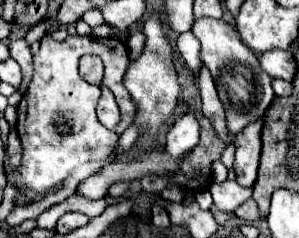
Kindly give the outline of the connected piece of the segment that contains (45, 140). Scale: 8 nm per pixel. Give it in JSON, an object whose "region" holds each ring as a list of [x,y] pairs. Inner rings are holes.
{"region":[[[46,34],[40,40],[40,50],[34,54],[34,76],[32,82],[26,90],[26,94],[22,96],[20,104],[18,104],[18,122],[16,122],[16,130],[24,148],[22,154],[22,164],[20,164],[20,186],[22,188],[30,188],[34,192],[50,192],[56,190],[60,186],[60,182],[70,176],[70,172],[90,160],[104,160],[108,154],[114,152],[120,134],[132,124],[134,116],[136,116],[136,104],[132,102],[128,90],[122,84],[122,76],[128,68],[130,60],[128,60],[128,52],[126,46],[116,40],[116,38],[96,38],[96,36],[68,36],[64,42],[56,42],[50,34]],[[82,54],[98,54],[104,62],[104,78],[102,84],[108,86],[114,92],[116,104],[120,108],[120,122],[114,130],[104,128],[98,118],[96,118],[96,104],[100,98],[100,86],[88,84],[86,80],[82,80],[78,76],[78,60]]]}

